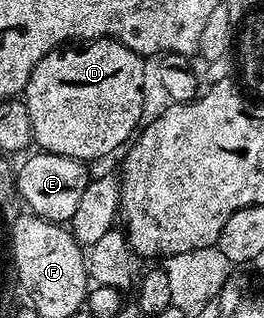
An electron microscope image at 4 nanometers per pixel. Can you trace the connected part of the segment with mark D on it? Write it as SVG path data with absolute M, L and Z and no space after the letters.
M108 39L78 45L69 43L43 55L23 94L25 106L31 115L31 131L36 148L46 153L67 155L76 161L94 163L100 157L115 152L121 144L124 146L138 132L142 124L141 116L145 113L144 64L146 62L141 54L131 51L123 43Z

